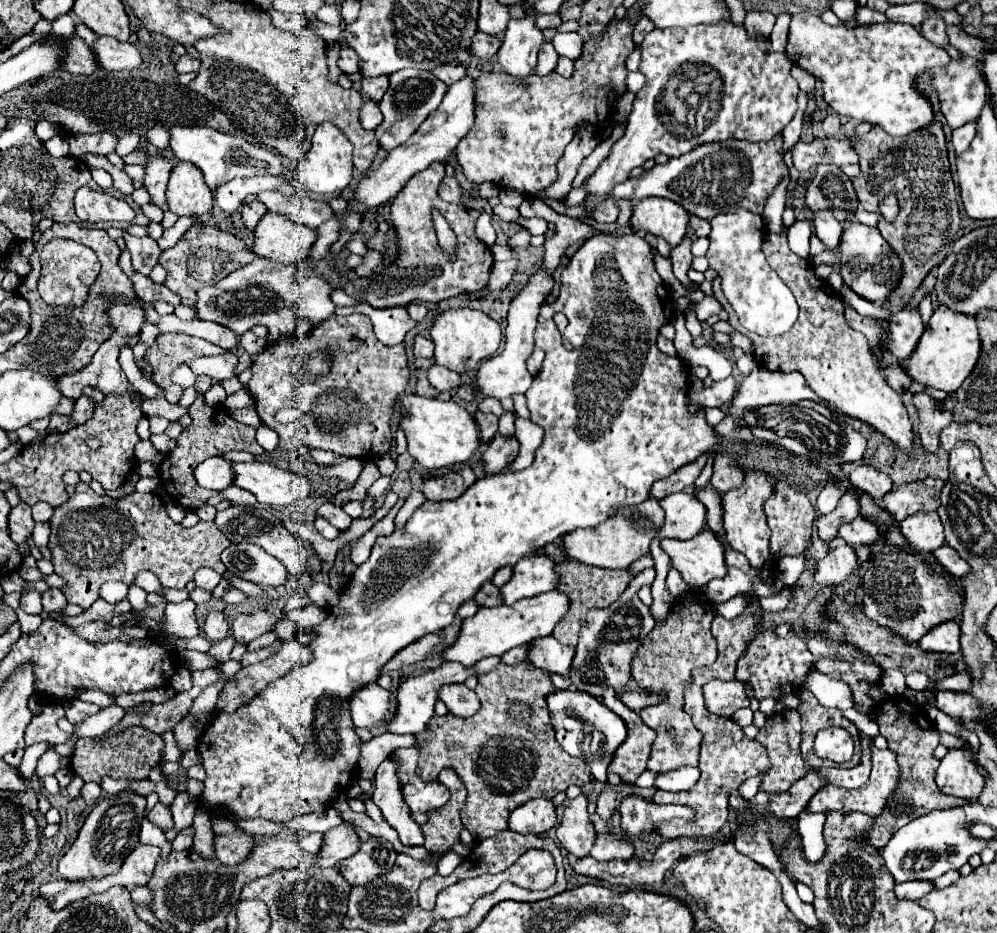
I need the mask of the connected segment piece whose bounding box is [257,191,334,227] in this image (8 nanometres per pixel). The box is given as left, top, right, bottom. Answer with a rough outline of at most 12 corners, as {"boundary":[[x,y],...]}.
{"boundary":[[280,191],[258,193],[270,211],[304,227],[320,227],[334,217],[326,201],[288,197]]}

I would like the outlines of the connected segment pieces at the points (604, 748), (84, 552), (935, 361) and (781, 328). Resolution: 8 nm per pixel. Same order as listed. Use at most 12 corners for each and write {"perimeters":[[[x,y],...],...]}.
{"perimeters":[[[578,689],[552,693],[556,739],[606,783],[626,723]],[[76,485],[50,519],[68,603],[152,571],[186,589],[196,569],[224,573],[232,541],[192,529],[156,495],[122,499]],[[934,309],[900,367],[952,393],[980,353],[974,317]],[[710,219],[710,269],[740,323],[782,335],[798,303],[762,253],[764,219]]]}

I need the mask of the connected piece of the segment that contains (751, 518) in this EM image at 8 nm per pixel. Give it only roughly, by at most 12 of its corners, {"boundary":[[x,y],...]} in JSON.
{"boundary":[[760,469],[722,497],[728,545],[771,576],[764,503],[774,489]]}

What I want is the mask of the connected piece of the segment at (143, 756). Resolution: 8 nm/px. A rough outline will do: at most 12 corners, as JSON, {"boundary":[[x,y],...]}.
{"boundary":[[144,727],[80,739],[70,769],[86,783],[148,779],[164,749]]}

